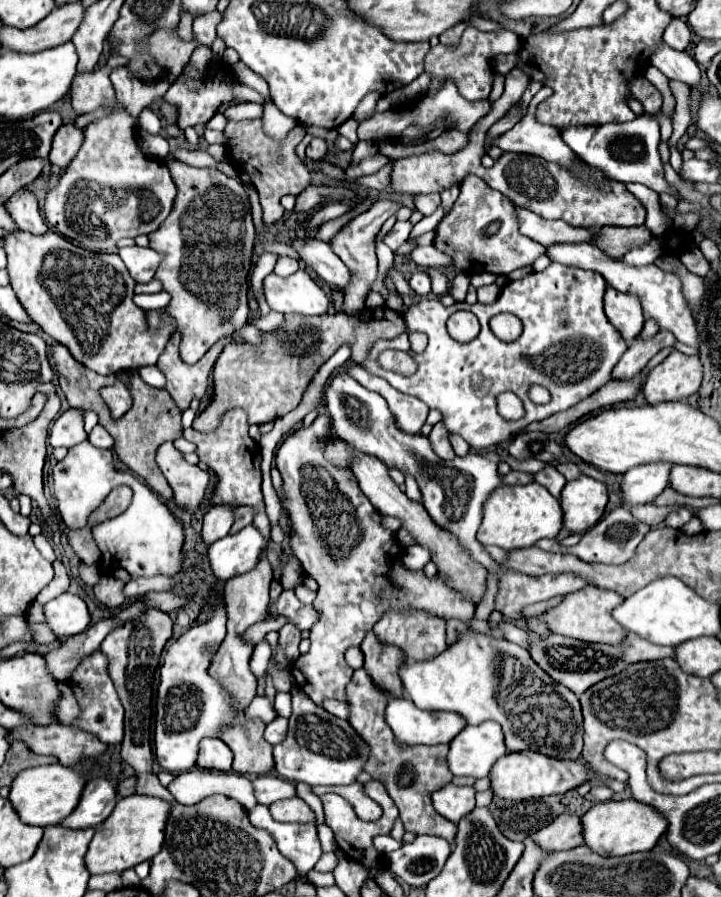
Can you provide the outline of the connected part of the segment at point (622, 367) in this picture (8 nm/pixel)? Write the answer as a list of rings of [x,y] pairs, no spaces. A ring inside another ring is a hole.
[[[660,330],[652,340],[636,338],[630,344],[630,348],[624,352],[620,362],[616,364],[616,368],[612,372],[612,380],[632,380],[650,362],[650,358],[654,354],[658,354],[666,346],[674,346],[676,342],[678,340],[674,338],[674,334],[670,334],[666,330]]]

